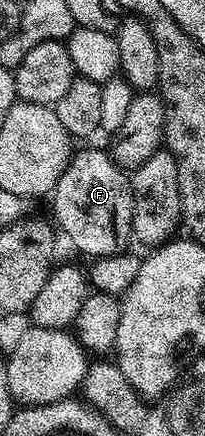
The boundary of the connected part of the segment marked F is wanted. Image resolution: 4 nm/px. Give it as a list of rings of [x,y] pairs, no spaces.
[[[105,148],[102,149],[82,149],[71,156],[69,163],[66,164],[66,170],[64,175],[60,175],[60,179],[56,183],[54,192],[52,194],[52,200],[54,200],[54,217],[58,220],[58,225],[60,228],[66,232],[66,237],[79,249],[82,253],[87,253],[87,258],[97,259],[99,257],[111,257],[117,253],[127,252],[128,246],[126,245],[132,241],[132,231],[133,231],[133,187],[131,185],[131,178],[128,176],[127,170],[121,169],[118,164],[109,155],[109,152]]]

